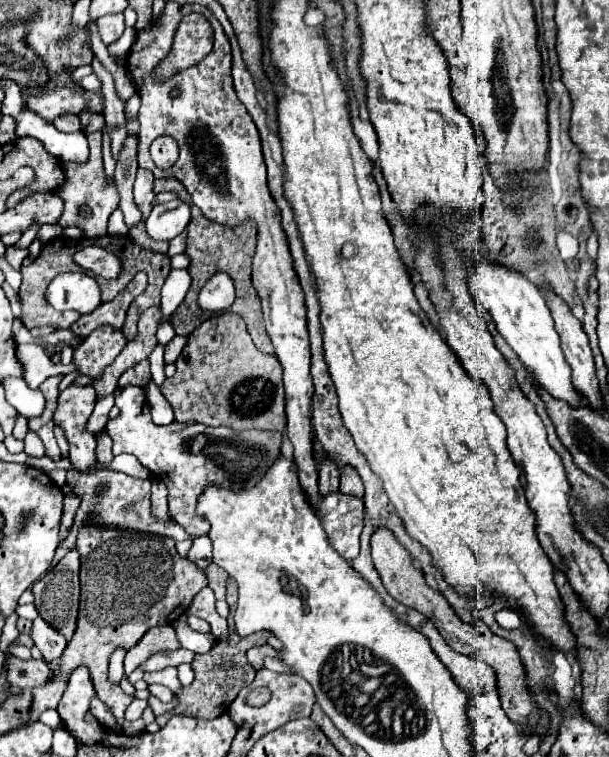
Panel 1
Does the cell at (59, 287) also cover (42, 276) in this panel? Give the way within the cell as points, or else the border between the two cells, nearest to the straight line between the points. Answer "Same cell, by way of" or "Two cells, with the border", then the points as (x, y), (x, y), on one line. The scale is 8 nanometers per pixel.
Two cells, with the border (77, 271), (67, 271), (57, 275), (49, 283), (45, 291), (45, 299), (48, 306), (57, 311), (66, 312), (73, 310), (79, 312), (82, 316)

